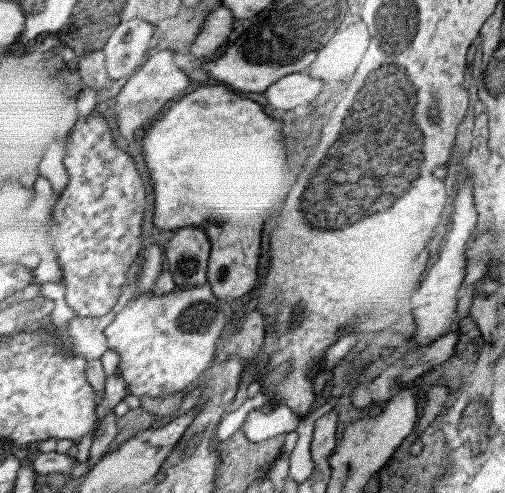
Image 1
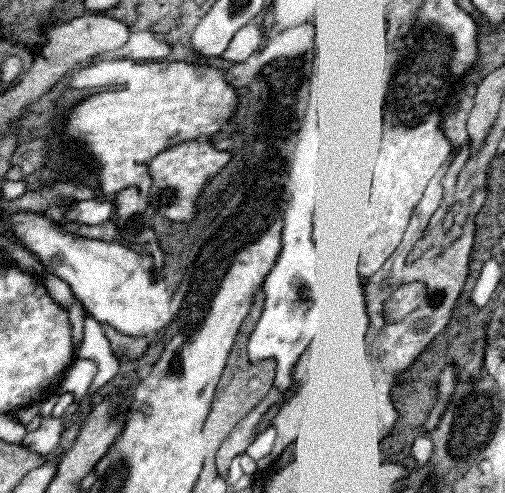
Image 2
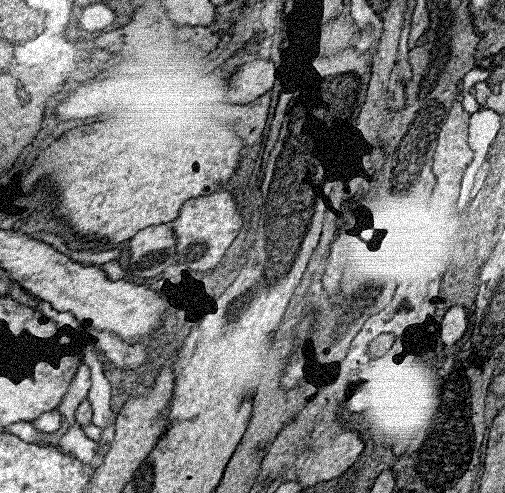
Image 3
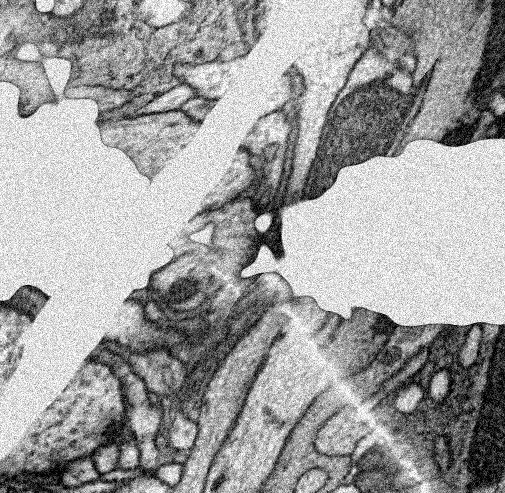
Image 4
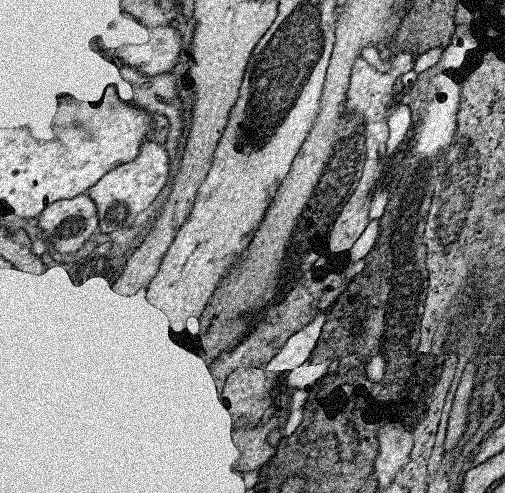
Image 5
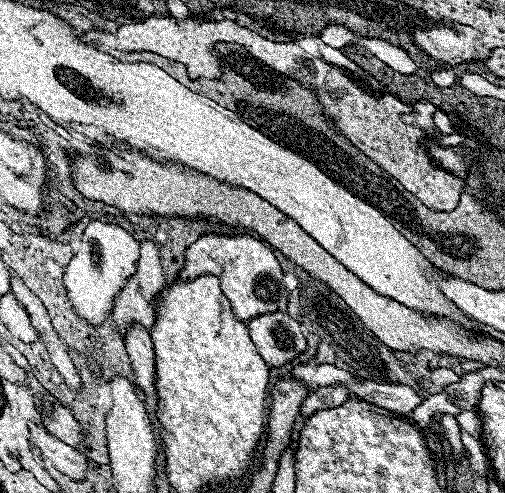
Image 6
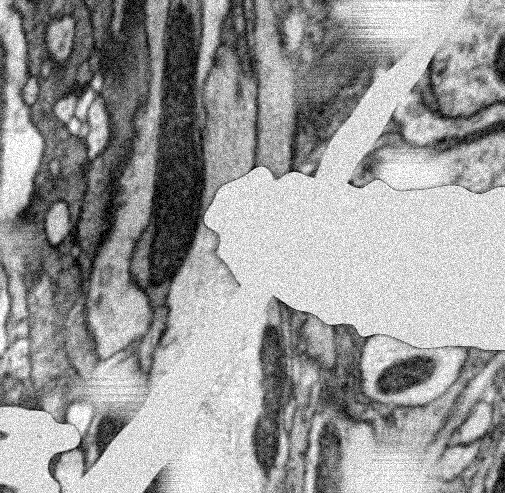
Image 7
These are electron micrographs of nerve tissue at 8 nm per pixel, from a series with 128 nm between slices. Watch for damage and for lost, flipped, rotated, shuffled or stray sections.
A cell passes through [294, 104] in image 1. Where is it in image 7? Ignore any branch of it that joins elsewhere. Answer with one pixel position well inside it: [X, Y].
[390, 347]

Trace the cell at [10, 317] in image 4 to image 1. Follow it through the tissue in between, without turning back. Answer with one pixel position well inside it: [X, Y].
[24, 390]

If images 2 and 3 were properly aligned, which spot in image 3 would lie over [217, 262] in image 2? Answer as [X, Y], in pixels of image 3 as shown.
[244, 315]

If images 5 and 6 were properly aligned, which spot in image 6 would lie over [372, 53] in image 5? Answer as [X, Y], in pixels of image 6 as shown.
[120, 19]

